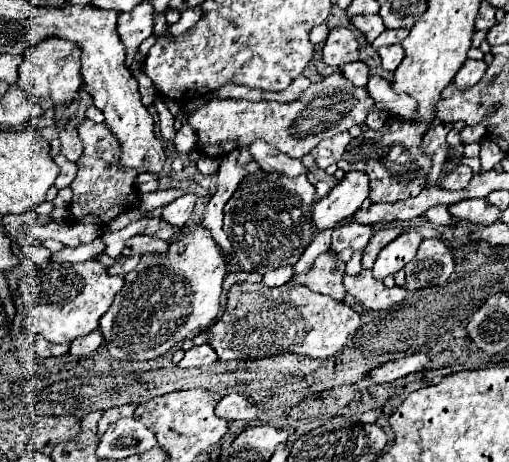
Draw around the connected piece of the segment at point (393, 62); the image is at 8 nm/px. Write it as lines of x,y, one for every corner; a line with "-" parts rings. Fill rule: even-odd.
395,44
395,46
381,46
377,48
379,56
381,56
381,62
383,62
383,70
397,70
397,66
401,64
403,60
403,46
401,44

